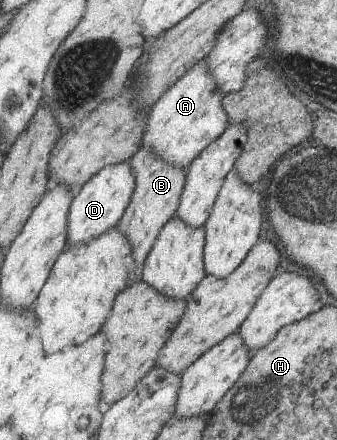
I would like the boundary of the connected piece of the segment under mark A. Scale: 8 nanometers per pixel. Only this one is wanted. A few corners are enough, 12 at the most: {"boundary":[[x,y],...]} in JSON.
{"boundary":[[205,59],[152,108],[143,145],[189,168],[229,126]]}

